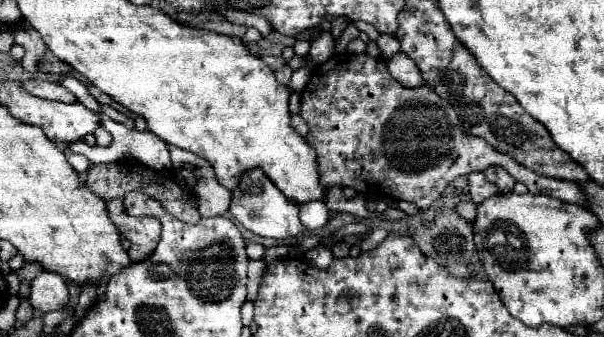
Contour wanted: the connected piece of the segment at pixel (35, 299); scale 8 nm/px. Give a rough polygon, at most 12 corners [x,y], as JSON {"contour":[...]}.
{"contour":[[42,271],[32,279],[30,305],[42,313],[68,303],[66,279]]}

